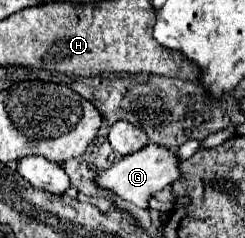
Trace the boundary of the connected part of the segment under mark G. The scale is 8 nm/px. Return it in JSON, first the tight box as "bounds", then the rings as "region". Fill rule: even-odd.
{"bounds":[96,143,182,209],"region":[[[148,143],[140,151],[122,157],[116,165],[112,165],[106,171],[102,171],[96,177],[96,183],[100,187],[104,187],[104,189],[116,191],[122,199],[134,203],[136,207],[146,209],[152,193],[156,193],[156,191],[160,191],[160,189],[164,189],[168,185],[174,185],[180,177],[182,177],[182,173],[180,173],[178,155],[172,153],[168,147],[160,147],[160,145],[154,145],[154,143]]]}

